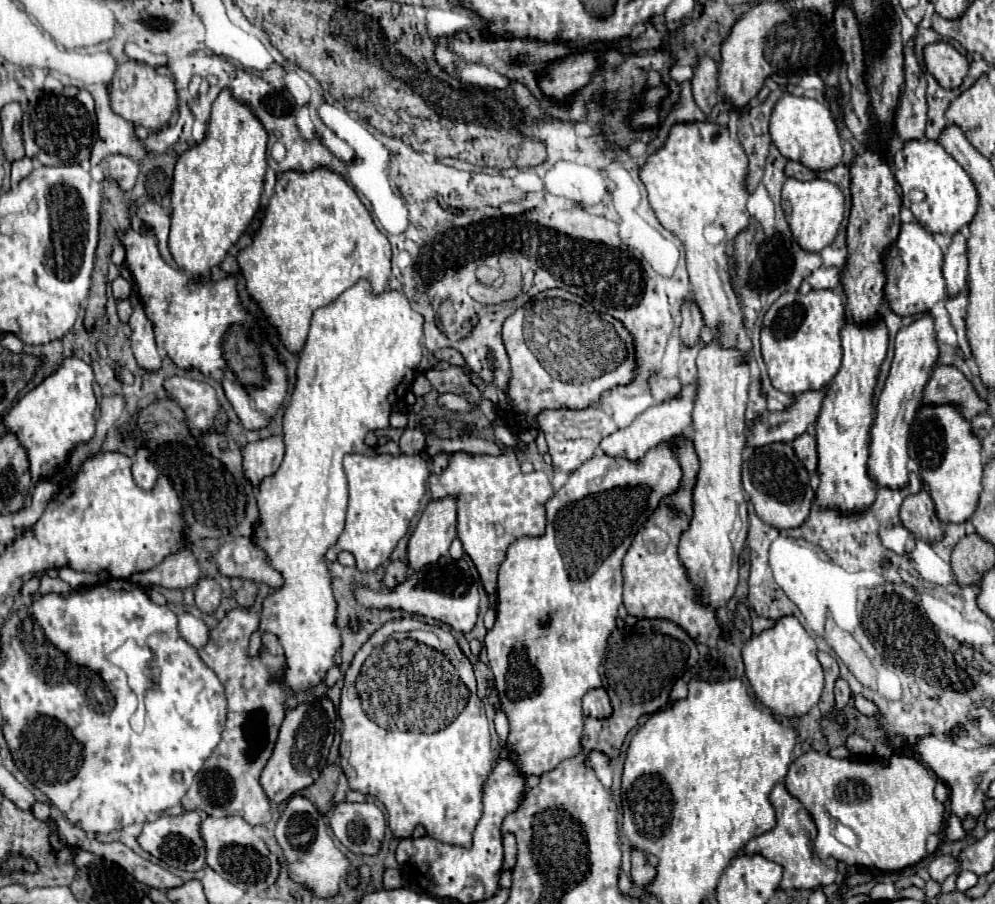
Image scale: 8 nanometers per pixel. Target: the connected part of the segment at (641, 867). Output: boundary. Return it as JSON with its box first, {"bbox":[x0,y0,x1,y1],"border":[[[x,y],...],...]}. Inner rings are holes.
{"bbox":[632,848,656,886],"border":[[[632,848],[632,882],[636,886],[646,886],[656,878],[656,868],[648,864],[646,854],[638,848]]]}

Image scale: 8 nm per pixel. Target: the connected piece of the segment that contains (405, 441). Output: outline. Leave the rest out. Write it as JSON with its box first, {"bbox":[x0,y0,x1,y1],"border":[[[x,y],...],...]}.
{"bbox":[400,428,426,454],"border":[[[406,428],[402,438],[400,438],[400,448],[404,454],[418,454],[426,444],[426,436],[418,428]]]}

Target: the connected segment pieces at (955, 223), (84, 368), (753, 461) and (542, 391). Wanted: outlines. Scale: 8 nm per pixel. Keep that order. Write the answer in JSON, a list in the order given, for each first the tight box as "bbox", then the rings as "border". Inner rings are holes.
[{"bbox":[892,138,978,236],"border":[[[928,138],[904,142],[904,146],[892,154],[892,172],[902,188],[904,206],[910,208],[914,218],[932,234],[940,232],[952,236],[974,218],[978,208],[976,188],[964,168],[942,148],[940,142]],[[910,190],[922,190],[926,194],[926,204],[910,204]]]},{"bbox":[4,358,96,482],"border":[[[64,358],[62,364],[56,368],[54,374],[50,374],[48,378],[44,378],[34,390],[30,390],[24,398],[20,398],[14,408],[6,414],[4,418],[4,428],[8,432],[14,432],[22,444],[26,446],[28,450],[28,460],[30,460],[30,474],[32,474],[32,480],[36,482],[38,478],[46,480],[50,476],[54,476],[54,468],[62,466],[72,448],[80,442],[88,442],[92,436],[94,436],[94,428],[96,428],[96,418],[94,418],[94,412],[96,412],[96,396],[94,396],[94,372],[92,372],[92,366],[86,364],[84,360],[80,358]]]},{"bbox":[742,442,814,528],"border":[[[776,442],[776,444],[768,444],[768,446],[762,446],[762,448],[756,448],[752,458],[748,462],[744,462],[744,466],[742,466],[742,484],[744,484],[746,494],[750,496],[750,502],[754,504],[754,510],[756,510],[758,518],[764,520],[770,526],[776,526],[776,528],[798,528],[810,514],[810,506],[812,506],[812,500],[814,500],[814,490],[808,484],[806,468],[796,458],[796,454],[794,454],[790,444]]]},{"bbox":[502,288,634,420],"border":[[[561,288],[540,292],[534,299],[536,302],[530,302],[532,312],[528,312],[528,306],[522,306],[502,326],[502,342],[512,372],[506,392],[512,416],[536,420],[544,410],[584,410],[604,390],[630,382],[634,344],[632,336],[618,322],[614,326],[600,314],[588,312],[587,302]]]}]

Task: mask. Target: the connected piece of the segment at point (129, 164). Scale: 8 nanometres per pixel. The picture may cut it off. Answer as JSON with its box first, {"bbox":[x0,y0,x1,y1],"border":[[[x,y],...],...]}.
{"bbox":[106,154,138,192],"border":[[[122,154],[108,156],[106,170],[108,170],[108,176],[114,178],[124,192],[130,192],[134,188],[138,178],[138,162],[132,160],[130,156],[122,156]]]}

